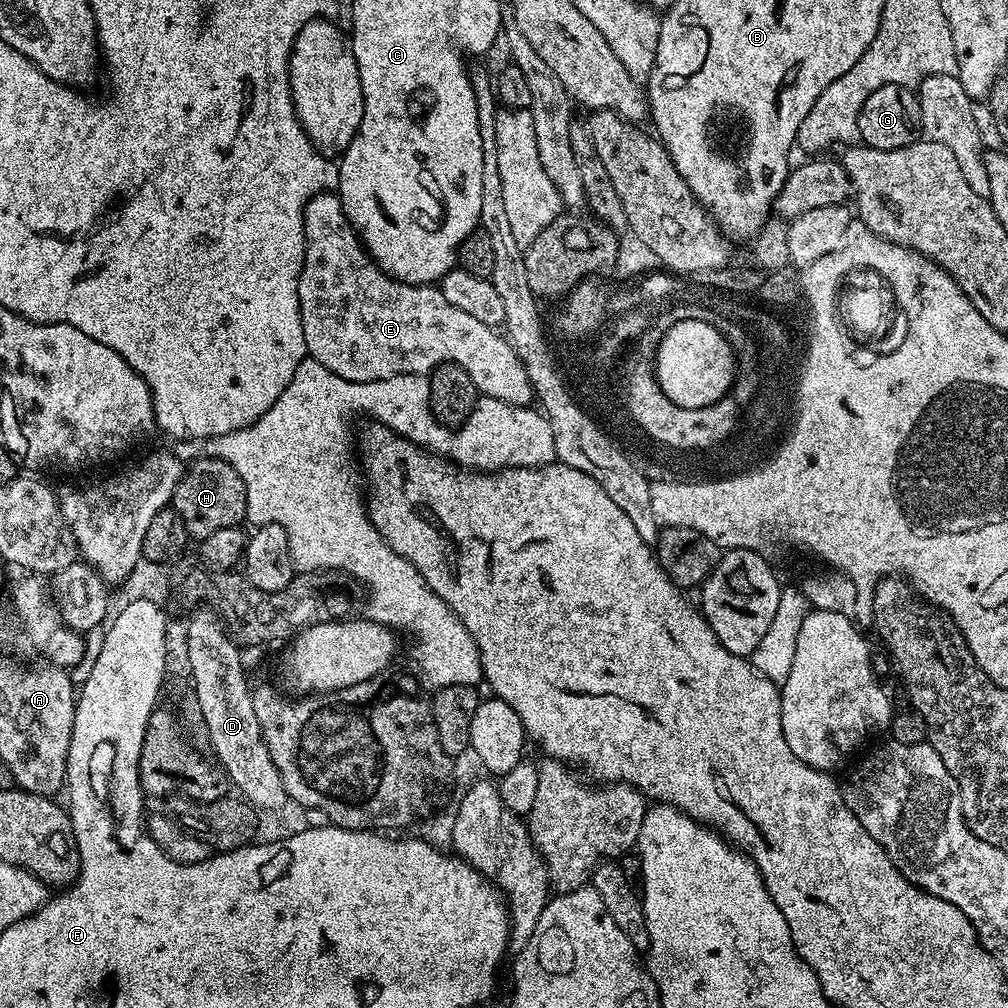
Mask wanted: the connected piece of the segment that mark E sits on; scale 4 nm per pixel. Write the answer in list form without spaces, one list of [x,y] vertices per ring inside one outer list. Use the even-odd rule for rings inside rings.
[[[321,192],[318,197],[319,204],[321,216],[317,220],[309,219],[304,226],[304,265],[302,266],[302,275],[298,282],[298,298],[304,296],[304,304],[312,304],[312,308],[320,308],[320,312],[316,312],[316,316],[308,316],[308,320],[312,320],[312,324],[308,324],[308,332],[312,332],[312,348],[316,348],[316,344],[340,344],[340,348],[344,348],[344,352],[340,352],[340,360],[336,360],[336,352],[332,352],[332,360],[328,360],[326,370],[330,370],[350,382],[374,382],[382,378],[394,378],[398,374],[414,374],[415,372],[428,374],[431,373],[433,368],[437,368],[439,364],[457,364],[462,366],[462,370],[466,370],[466,374],[470,374],[477,393],[490,398],[505,400],[511,404],[528,406],[533,403],[534,393],[530,378],[526,374],[518,354],[495,327],[483,325],[482,322],[478,322],[477,318],[472,318],[465,311],[458,310],[457,306],[450,305],[449,302],[446,302],[446,298],[443,297],[439,287],[430,284],[407,284],[385,274],[372,261],[372,257],[369,256],[368,251],[361,244],[360,237],[352,229],[352,223],[346,218],[344,207],[340,205],[340,197],[336,192]]]

